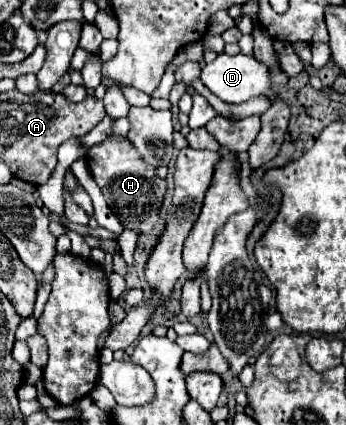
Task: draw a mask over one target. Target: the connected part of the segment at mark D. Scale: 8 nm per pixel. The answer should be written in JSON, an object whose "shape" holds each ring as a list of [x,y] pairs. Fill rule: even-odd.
{"shape":[[[243,53],[231,57],[231,55],[217,55],[215,61],[207,63],[201,71],[201,81],[205,83],[205,87],[215,93],[221,101],[225,103],[243,103],[255,97],[267,97],[267,99],[275,99],[277,93],[271,85],[271,77],[269,77],[269,67],[265,67],[263,63],[255,61],[253,57],[247,57]]]}

